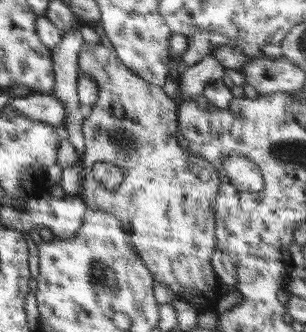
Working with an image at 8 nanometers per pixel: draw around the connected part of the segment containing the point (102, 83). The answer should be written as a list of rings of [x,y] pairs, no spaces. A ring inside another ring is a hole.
[[[101,43],[94,46],[89,46],[84,44],[84,48],[80,54],[78,54],[78,67],[84,75],[90,75],[96,85],[98,85],[98,100],[94,103],[94,106],[88,108],[86,111],[86,117],[82,123],[83,128],[83,137],[85,140],[85,150],[84,155],[80,158],[79,167],[81,171],[81,181],[82,181],[82,191],[80,195],[83,197],[84,202],[86,203],[87,210],[103,210],[107,215],[113,214],[116,218],[119,218],[122,221],[122,226],[124,232],[129,236],[129,241],[133,244],[133,248],[138,253],[138,256],[144,261],[146,268],[151,272],[153,279],[160,284],[166,284],[174,295],[180,296],[184,292],[184,300],[188,304],[193,305],[198,312],[204,314],[205,312],[216,311],[218,302],[222,296],[221,286],[223,285],[220,282],[218,275],[215,273],[214,267],[211,263],[211,258],[213,253],[217,250],[217,240],[215,237],[215,202],[217,201],[217,192],[219,191],[220,178],[218,177],[218,171],[212,164],[208,164],[206,160],[202,160],[198,154],[192,154],[181,148],[178,144],[178,134],[179,134],[179,124],[177,121],[177,107],[173,100],[171,100],[166,92],[161,87],[152,85],[151,83],[146,82],[146,80],[137,76],[135,72],[132,72],[128,67],[123,66],[120,63],[120,60],[117,58],[117,54],[114,52],[109,52],[109,50],[104,47]],[[116,106],[122,106],[124,108],[124,118],[116,119],[112,115],[112,110]],[[96,162],[106,162],[112,163],[118,167],[123,172],[124,184],[123,187],[118,190],[108,190],[102,183],[94,179],[92,174],[92,167]]]

